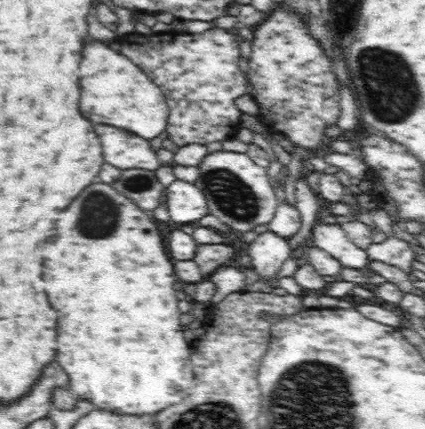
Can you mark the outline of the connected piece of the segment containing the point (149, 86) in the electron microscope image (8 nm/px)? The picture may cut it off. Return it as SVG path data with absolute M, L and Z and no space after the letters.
M89 41L87 53L83 53L79 103L83 115L91 121L125 129L140 139L149 141L166 130L170 113L166 94L162 89L128 57L119 57L119 53L115 53L109 45L99 41Z

